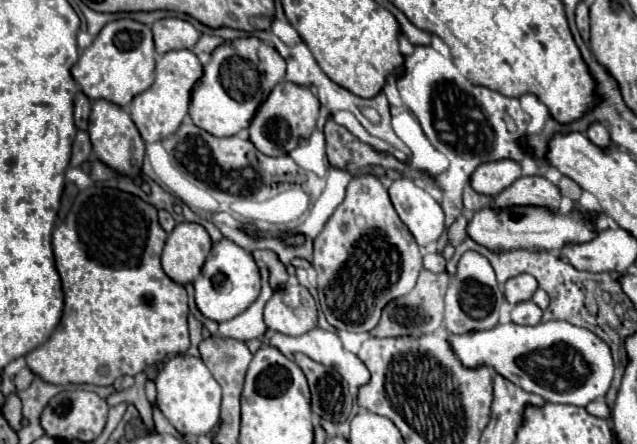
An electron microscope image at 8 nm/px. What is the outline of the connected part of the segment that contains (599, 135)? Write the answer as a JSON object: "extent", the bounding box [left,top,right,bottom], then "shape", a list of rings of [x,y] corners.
{"extent":[586,124,610,150],"shape":[[[592,124],[592,126],[588,128],[586,136],[588,136],[588,140],[590,140],[592,144],[596,144],[600,150],[608,150],[608,148],[610,148],[610,134],[608,134],[606,126],[602,126],[602,124]]]}

